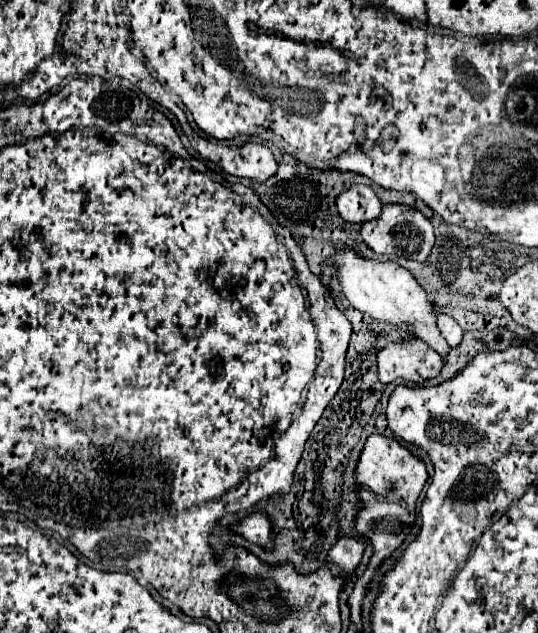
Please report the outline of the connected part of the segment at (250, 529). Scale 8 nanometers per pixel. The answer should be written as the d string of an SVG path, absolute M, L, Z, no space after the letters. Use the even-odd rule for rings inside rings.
M260 511L252 513L242 523L234 525L234 531L240 533L240 535L244 535L246 539L250 539L250 541L266 547L266 549L272 549L272 545L274 545L272 543L272 537L270 537L270 521Z

